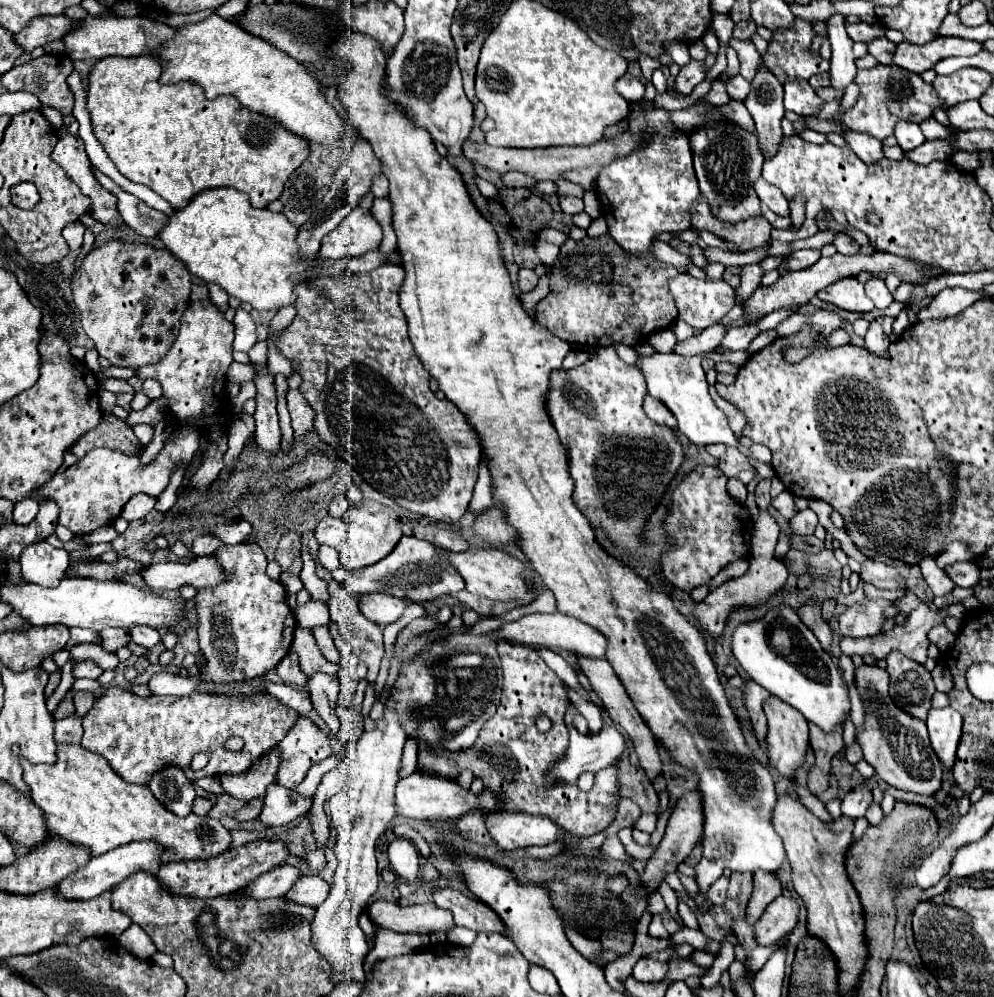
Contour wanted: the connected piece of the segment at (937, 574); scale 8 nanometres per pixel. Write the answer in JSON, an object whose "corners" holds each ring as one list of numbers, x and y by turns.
{"corners":[[926,556,924,560,920,560,920,570,922,570,922,576,926,580,926,584,932,588,932,592,936,596,944,596,948,592,952,592,954,588,954,582,950,580,950,576,946,574,944,570,940,570,934,562,934,558]]}

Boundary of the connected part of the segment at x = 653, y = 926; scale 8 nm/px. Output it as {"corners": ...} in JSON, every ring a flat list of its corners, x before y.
{"corners":[[660,914,653,915,652,922,649,925,648,933,652,937,668,939,669,935,667,934,666,929,662,923,662,917]]}

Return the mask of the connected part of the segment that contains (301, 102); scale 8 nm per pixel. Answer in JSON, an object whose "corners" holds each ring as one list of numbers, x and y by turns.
{"corners":[[216,14,178,30,180,34,176,34,176,42,172,42,172,46,164,46,164,50,156,54,164,64,162,82,196,82,204,88,208,100,232,94,250,112,272,118,284,130,304,138,306,142,330,146,346,134,346,120,326,102,318,80,304,64,296,62,286,52,248,34,246,30,240,30,234,22]]}

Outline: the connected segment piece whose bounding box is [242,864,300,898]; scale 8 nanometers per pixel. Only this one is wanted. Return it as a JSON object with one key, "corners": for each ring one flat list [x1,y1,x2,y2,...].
{"corners":[[286,864,286,866,278,866,276,870,270,870,268,874,256,878,256,882,246,886,242,892,252,898,284,896,298,878,300,878,300,868]]}

